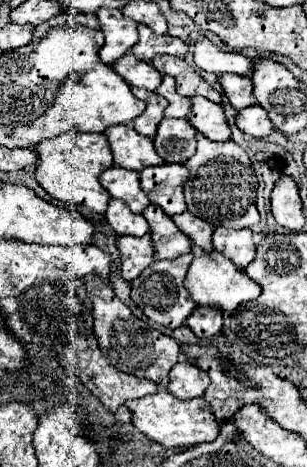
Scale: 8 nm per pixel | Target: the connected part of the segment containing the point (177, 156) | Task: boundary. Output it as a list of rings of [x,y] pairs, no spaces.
[[[163,118],[157,128],[157,154],[165,162],[183,164],[195,152],[195,132],[197,130],[189,124],[189,120]]]

